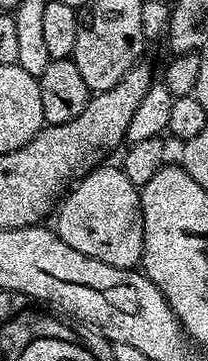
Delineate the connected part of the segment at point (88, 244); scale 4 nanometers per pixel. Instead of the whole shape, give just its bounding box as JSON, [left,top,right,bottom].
[55,166,143,269]

